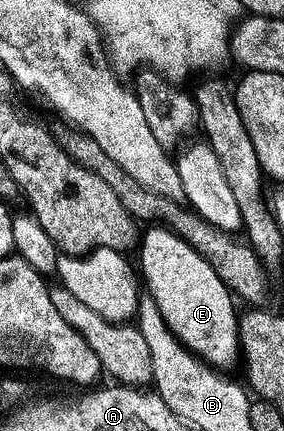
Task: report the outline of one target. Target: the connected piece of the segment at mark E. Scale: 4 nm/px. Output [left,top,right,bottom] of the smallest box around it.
[139,226,241,371]

